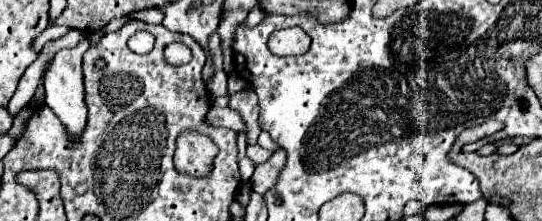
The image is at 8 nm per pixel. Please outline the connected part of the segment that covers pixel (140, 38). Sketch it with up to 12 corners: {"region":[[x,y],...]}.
{"region":[[137,31],[128,47],[137,54],[147,54],[155,39],[147,31]]}

